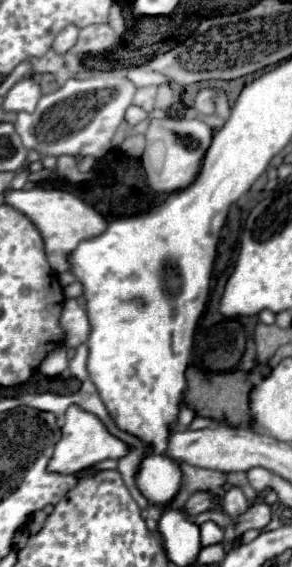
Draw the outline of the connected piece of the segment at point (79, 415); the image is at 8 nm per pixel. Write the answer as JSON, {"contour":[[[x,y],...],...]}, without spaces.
{"contour":[[[71,404],[63,416],[61,440],[55,444],[55,452],[53,452],[53,458],[49,462],[49,472],[75,474],[79,470],[95,466],[101,460],[107,460],[107,458],[121,460],[127,454],[129,454],[129,446],[123,440],[119,440],[117,436],[111,436],[111,432],[107,432],[105,424],[95,414]]]}

